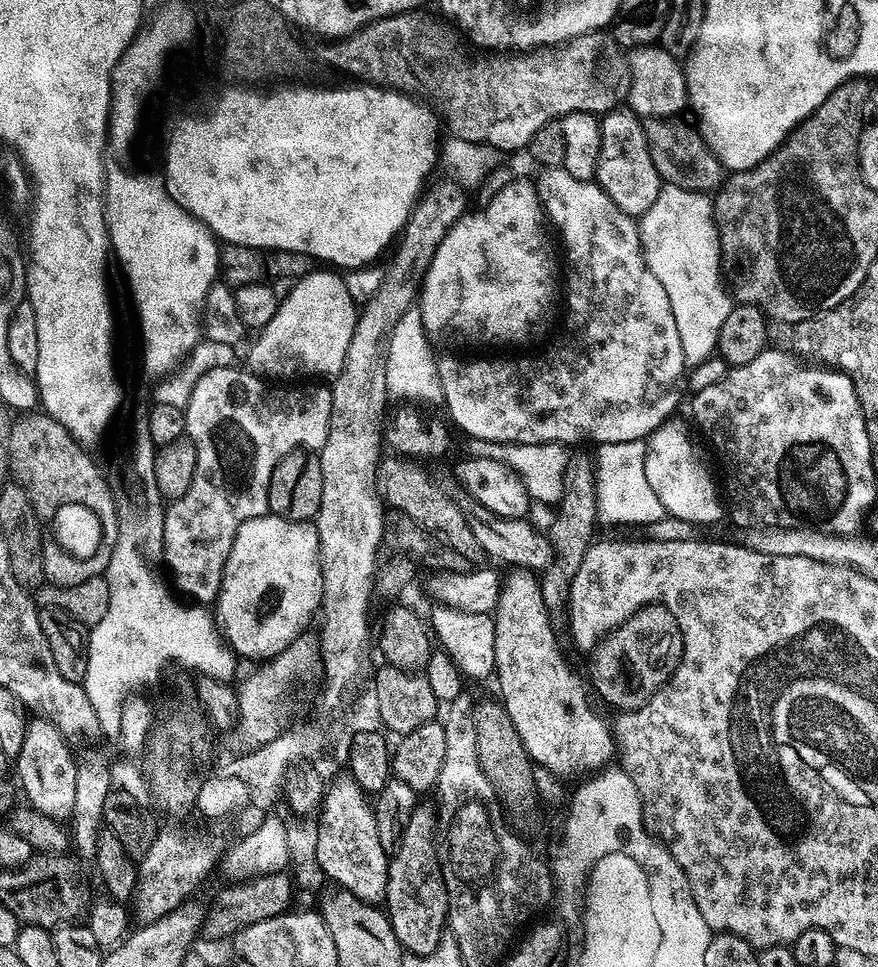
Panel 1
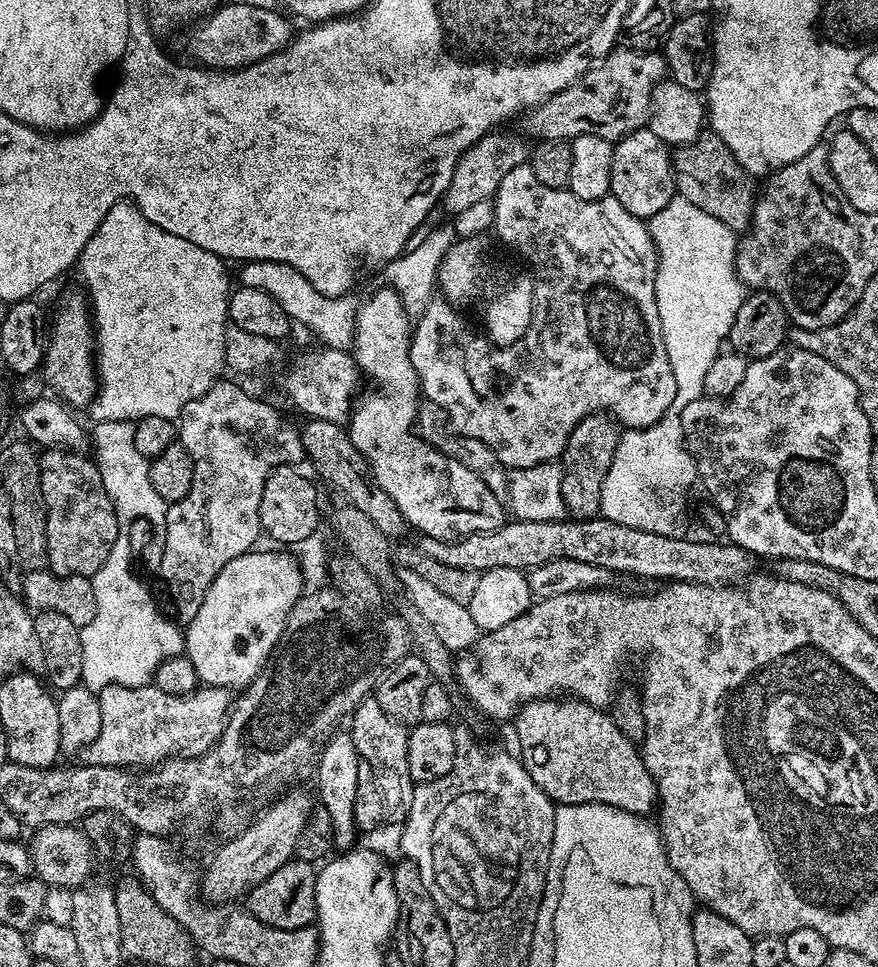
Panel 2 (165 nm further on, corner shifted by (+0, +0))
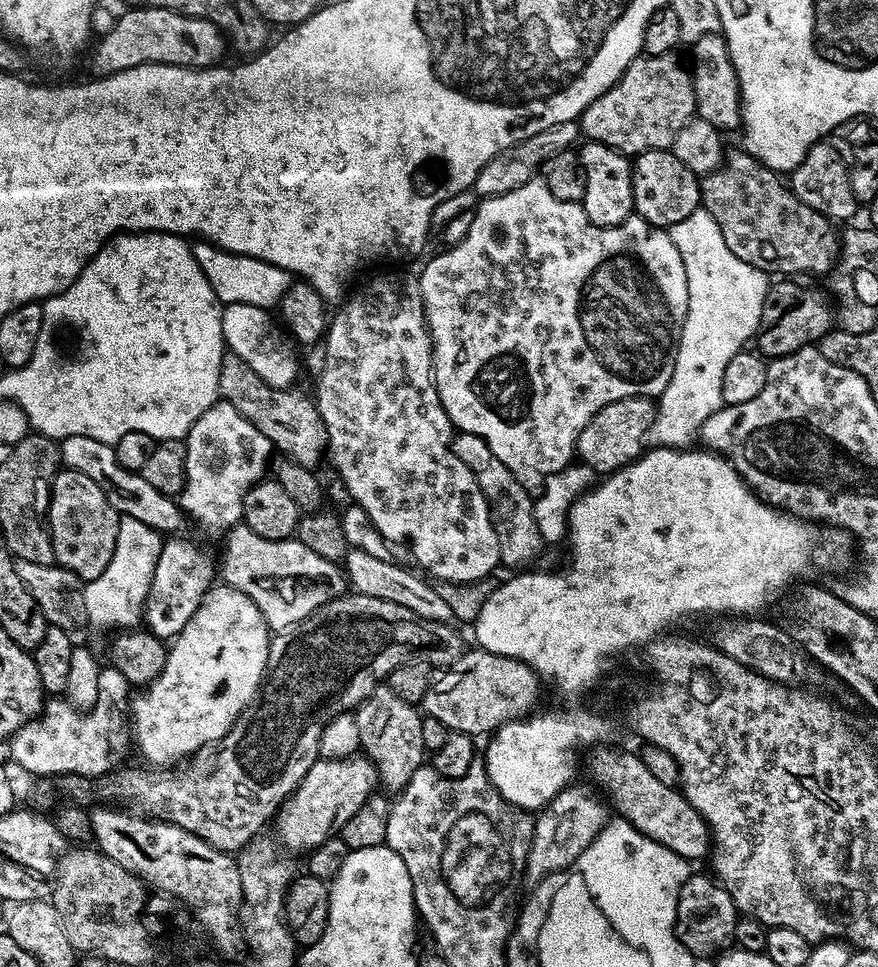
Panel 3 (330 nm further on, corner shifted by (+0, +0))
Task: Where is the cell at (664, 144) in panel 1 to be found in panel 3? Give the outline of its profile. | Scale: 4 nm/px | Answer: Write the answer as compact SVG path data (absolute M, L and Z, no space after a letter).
M729 151L720 163L719 168L708 173L700 180L701 205L712 215L714 222L722 230L722 238L730 250L730 254L738 254L742 262L750 262L750 266L761 268L769 274L779 274L784 278L799 277L799 272L813 272L823 277L831 272L832 265L838 256L838 232L835 232L833 221L818 210L806 206L792 193L791 187L784 184L779 175L754 159L749 152Z

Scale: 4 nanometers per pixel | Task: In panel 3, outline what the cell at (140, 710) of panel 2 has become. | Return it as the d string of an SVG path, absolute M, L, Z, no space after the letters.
M111 666L100 669L98 678L98 702L83 712L69 704L67 699L52 698L41 708L40 714L22 726L7 741L6 748L12 760L24 772L35 778L59 778L62 776L107 776L120 760L130 752L130 724L126 712L120 707L130 700L130 685L118 670Z

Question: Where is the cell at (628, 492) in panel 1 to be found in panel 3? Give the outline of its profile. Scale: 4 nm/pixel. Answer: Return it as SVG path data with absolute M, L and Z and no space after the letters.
M703 206L667 231L674 246L678 246L678 254L682 254L682 266L686 266L688 309L674 344L676 357L670 382L666 382L655 401L656 413L647 443L658 448L684 450L691 445L688 444L691 440L699 437L702 422L725 405L722 370L726 370L734 354L745 351L747 344L744 343L755 337L770 276L761 268L750 266L750 262L742 262L738 254L730 254L718 222L714 222Z

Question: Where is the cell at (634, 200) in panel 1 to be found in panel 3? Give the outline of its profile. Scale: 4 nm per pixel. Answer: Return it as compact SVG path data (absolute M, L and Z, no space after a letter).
M667 148L646 150L632 160L632 189L635 215L641 216L656 228L672 228L682 222L682 218L690 218L690 214L701 207L700 180L689 168L682 166L682 162L678 162L676 155Z

